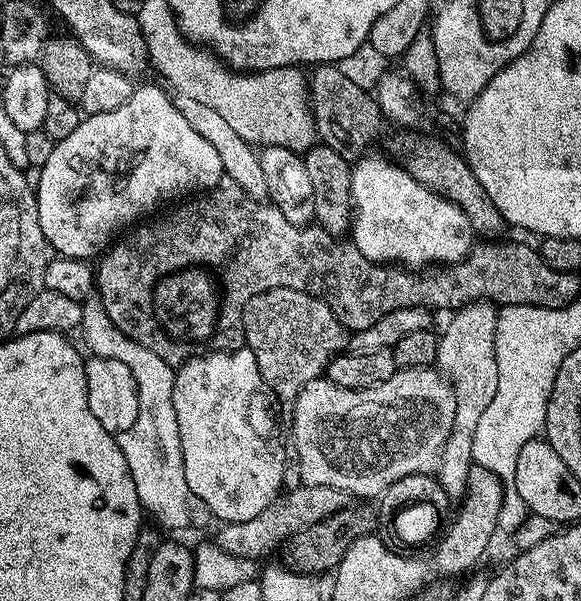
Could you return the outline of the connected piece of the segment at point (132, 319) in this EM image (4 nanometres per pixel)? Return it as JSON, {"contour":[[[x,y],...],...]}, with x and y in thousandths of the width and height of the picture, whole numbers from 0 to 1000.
{"contour":[[[382,298],[372,313],[318,338],[325,336],[293,359],[277,359],[258,373],[238,371],[224,393],[203,398],[172,428],[174,441],[164,446],[164,486],[174,491],[170,504],[184,529],[191,529],[219,562],[239,569],[239,576],[253,576],[253,582],[267,582],[289,606],[310,609],[330,592],[349,592],[355,586],[401,586],[420,579],[417,516],[439,489],[466,479],[535,483],[602,554],[632,549],[632,542],[652,536],[659,522],[701,509],[740,516],[785,516],[797,509],[793,499],[780,499],[780,486],[759,473],[759,459],[773,459],[773,453],[723,453],[682,439],[645,439],[618,423],[606,398],[573,393],[539,369],[527,374],[494,369],[466,336],[432,329],[403,300]]]}

